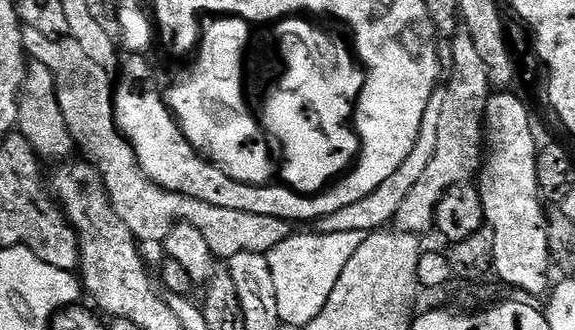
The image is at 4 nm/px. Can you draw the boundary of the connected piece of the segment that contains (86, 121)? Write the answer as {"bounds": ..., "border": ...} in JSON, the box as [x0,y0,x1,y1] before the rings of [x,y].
{"bounds":[31,36,291,259],"border":[[[34,36],[31,41],[31,53],[37,56],[41,65],[46,65],[53,72],[52,84],[57,94],[57,105],[61,108],[61,115],[69,130],[73,133],[73,139],[78,150],[83,152],[84,160],[94,165],[98,175],[103,179],[107,195],[123,223],[127,223],[127,231],[137,238],[138,242],[157,241],[164,242],[165,236],[171,232],[173,225],[178,222],[193,224],[195,229],[207,239],[207,247],[211,247],[214,258],[228,259],[239,255],[243,251],[255,251],[268,255],[272,249],[283,239],[291,235],[290,222],[272,217],[271,215],[255,215],[251,211],[235,211],[231,207],[215,207],[215,203],[203,203],[194,197],[184,197],[181,193],[169,193],[163,187],[159,187],[146,173],[141,170],[129,141],[122,137],[120,129],[117,128],[117,118],[113,107],[114,94],[111,92],[102,71],[95,67],[92,60],[83,55],[82,48],[70,43],[65,39],[54,39],[52,37]]]}

